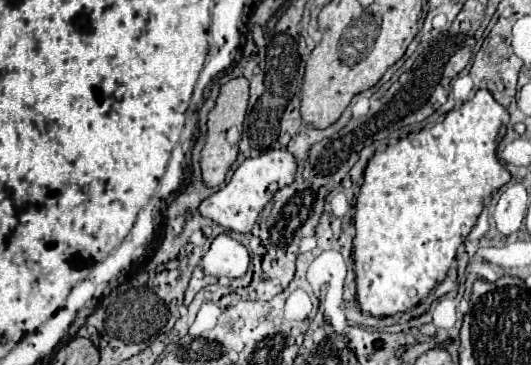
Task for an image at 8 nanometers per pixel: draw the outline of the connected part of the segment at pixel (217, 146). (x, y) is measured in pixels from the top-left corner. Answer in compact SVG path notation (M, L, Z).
M244 76L232 78L220 86L220 96L216 98L214 108L208 114L208 136L202 148L202 178L208 186L220 186L224 182L226 172L238 156L238 142L242 138L242 122L246 116L248 104L248 80Z

